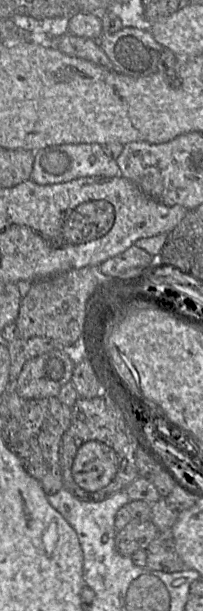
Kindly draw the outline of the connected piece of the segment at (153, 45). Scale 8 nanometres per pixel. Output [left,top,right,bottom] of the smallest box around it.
[97,27,163,77]

